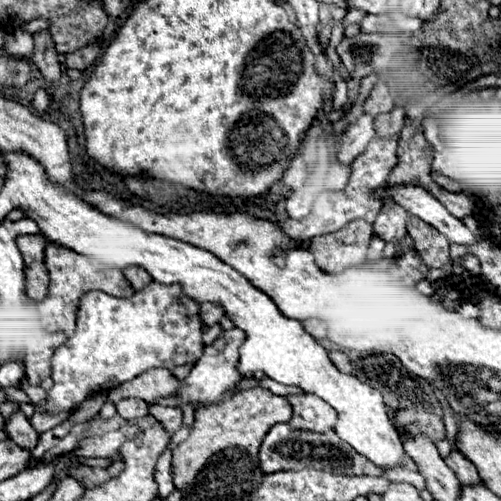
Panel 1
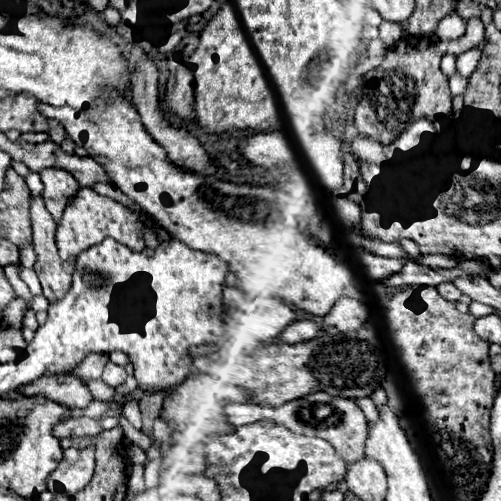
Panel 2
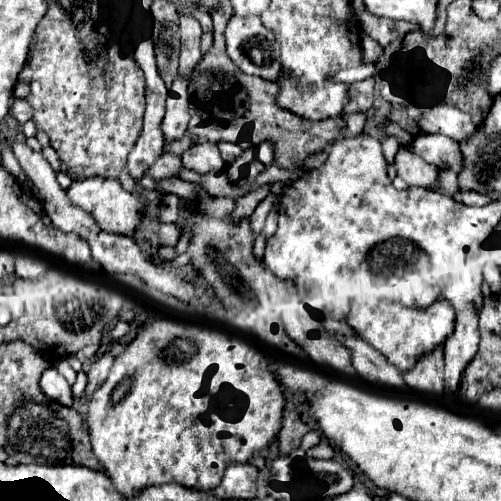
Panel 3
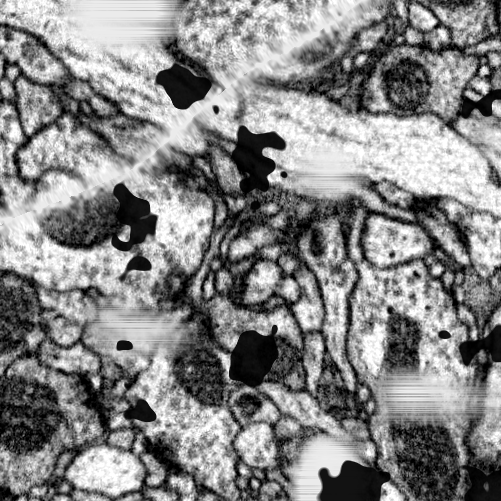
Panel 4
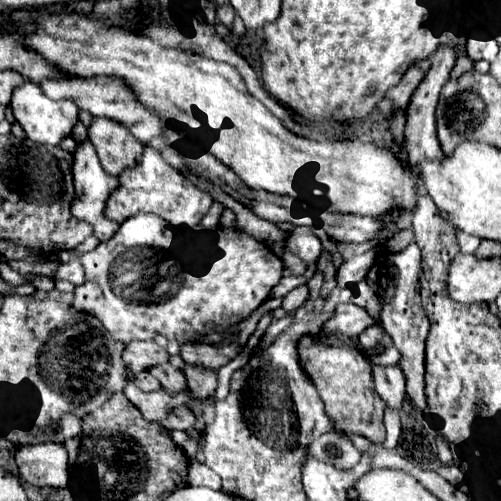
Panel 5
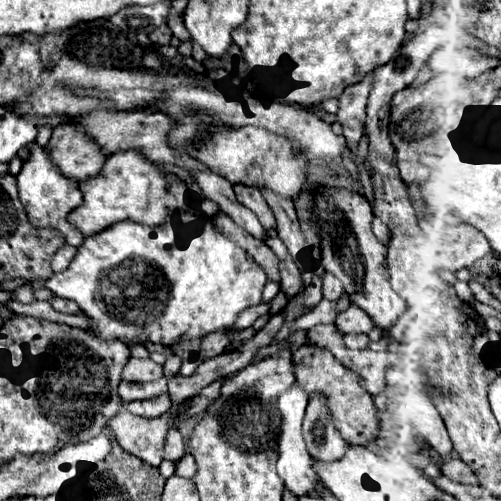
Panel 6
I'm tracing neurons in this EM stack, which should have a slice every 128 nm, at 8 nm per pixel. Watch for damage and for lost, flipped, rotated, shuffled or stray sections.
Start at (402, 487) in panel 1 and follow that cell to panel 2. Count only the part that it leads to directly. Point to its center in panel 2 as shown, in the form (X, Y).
(367, 479)

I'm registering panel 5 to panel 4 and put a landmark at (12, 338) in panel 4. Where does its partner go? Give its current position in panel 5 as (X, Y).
(80, 390)

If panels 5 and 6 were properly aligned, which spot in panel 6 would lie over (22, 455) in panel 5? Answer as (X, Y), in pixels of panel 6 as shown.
(22, 497)

